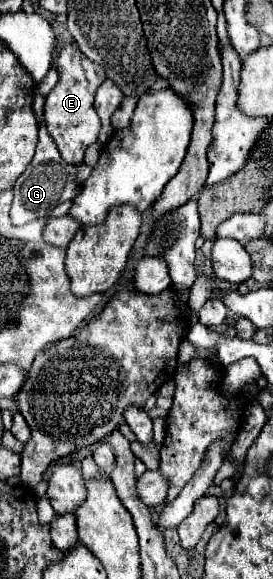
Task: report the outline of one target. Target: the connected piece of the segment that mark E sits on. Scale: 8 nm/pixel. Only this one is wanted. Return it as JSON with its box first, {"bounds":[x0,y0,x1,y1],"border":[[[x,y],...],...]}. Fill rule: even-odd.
{"bounds":[44,43,106,163],"border":[[[74,43],[62,47],[56,59],[56,69],[58,69],[58,83],[46,97],[44,119],[48,133],[54,139],[62,157],[70,163],[78,163],[82,161],[86,147],[96,143],[100,133],[100,117],[94,111],[94,93],[98,85],[102,85],[102,81],[106,79],[106,73],[102,65],[90,61]]]}

